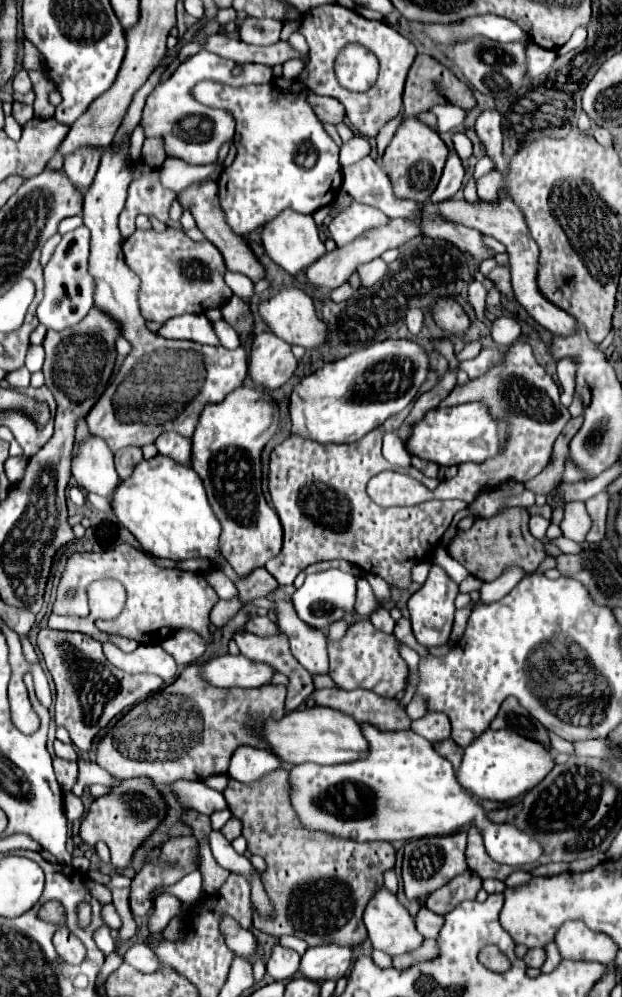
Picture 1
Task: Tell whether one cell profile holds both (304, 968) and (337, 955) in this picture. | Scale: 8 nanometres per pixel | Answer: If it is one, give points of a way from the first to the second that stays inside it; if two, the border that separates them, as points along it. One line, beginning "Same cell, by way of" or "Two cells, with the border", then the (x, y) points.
Same cell, by way of (307, 965)

